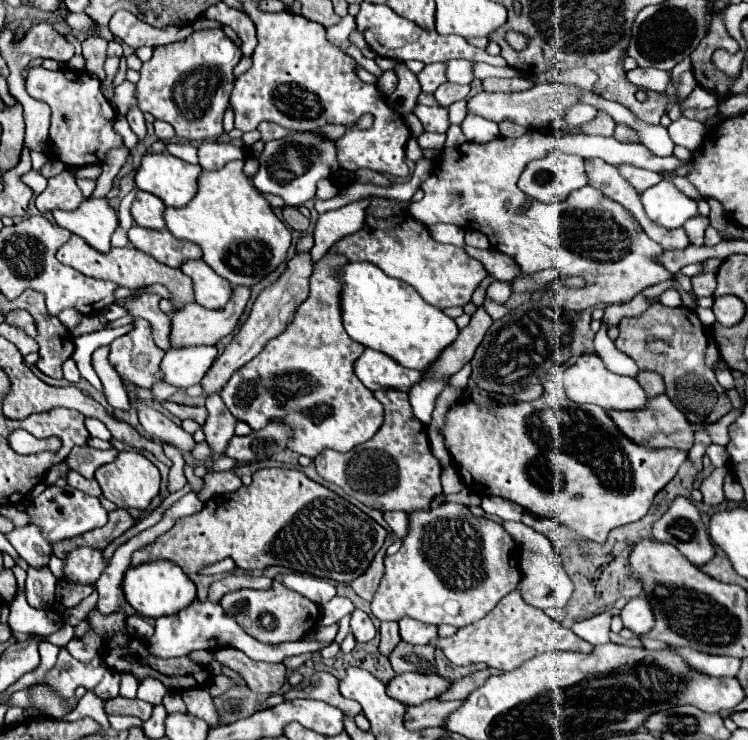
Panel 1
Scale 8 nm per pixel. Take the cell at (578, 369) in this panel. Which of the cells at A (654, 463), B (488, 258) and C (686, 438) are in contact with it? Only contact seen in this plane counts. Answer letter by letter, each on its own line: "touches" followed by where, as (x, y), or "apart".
A: touches (581, 403)
B: apart
C: touches (629, 410)

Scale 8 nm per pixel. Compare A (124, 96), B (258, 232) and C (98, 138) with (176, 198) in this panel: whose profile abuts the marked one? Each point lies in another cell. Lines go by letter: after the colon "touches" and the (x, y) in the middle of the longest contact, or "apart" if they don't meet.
A: apart
B: touches (191, 197)
C: apart

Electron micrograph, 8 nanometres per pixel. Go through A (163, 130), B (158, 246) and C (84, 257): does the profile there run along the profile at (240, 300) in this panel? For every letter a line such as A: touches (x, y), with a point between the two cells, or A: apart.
A: apart
B: apart
C: touches (185, 305)

